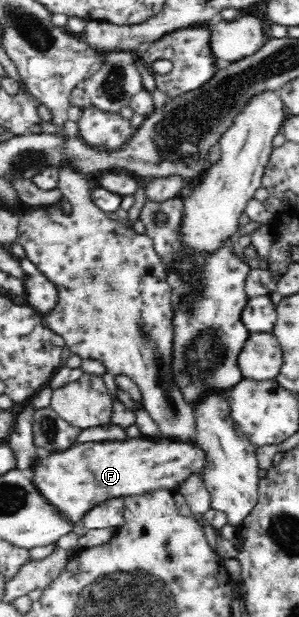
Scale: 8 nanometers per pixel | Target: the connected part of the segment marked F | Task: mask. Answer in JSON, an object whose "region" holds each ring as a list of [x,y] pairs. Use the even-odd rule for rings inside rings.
{"region":[[[146,438],[125,441],[75,443],[62,451],[42,453],[30,464],[30,482],[38,496],[51,508],[67,517],[72,526],[94,506],[110,498],[142,494],[142,490],[176,492],[178,482],[195,471],[203,472],[202,449],[196,446],[174,446],[175,442],[152,442]]]}

